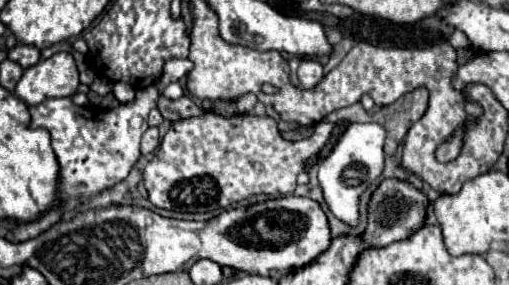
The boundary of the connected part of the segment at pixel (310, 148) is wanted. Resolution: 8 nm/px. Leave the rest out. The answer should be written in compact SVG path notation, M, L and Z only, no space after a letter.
M202 114L174 122L164 136L158 152L144 168L148 200L164 210L204 212L208 206L228 208L254 194L286 196L296 188L296 176L304 170L308 156L318 154L330 138L334 124L316 124L314 136L288 142L280 136L272 118L238 114L224 118Z

